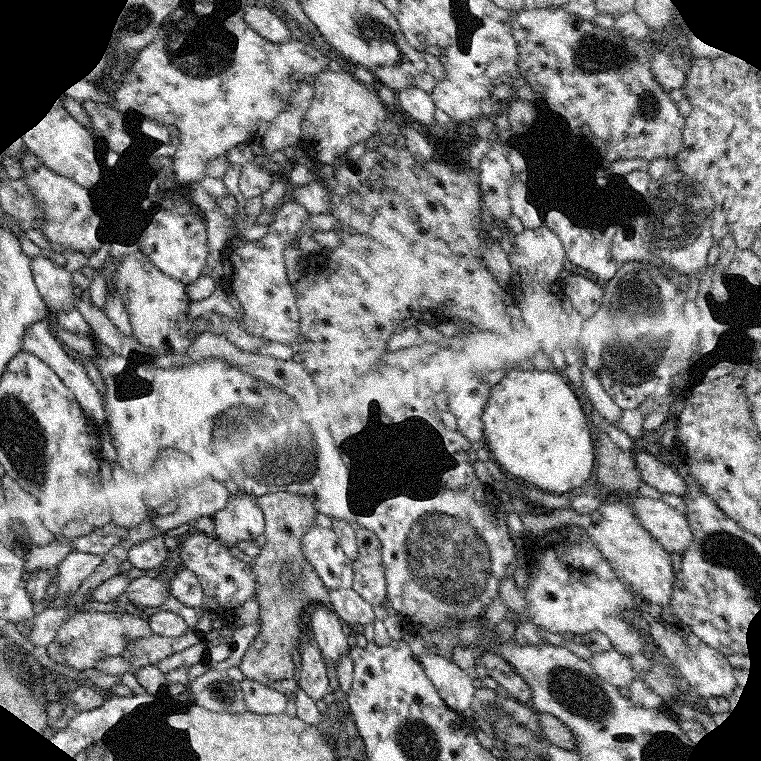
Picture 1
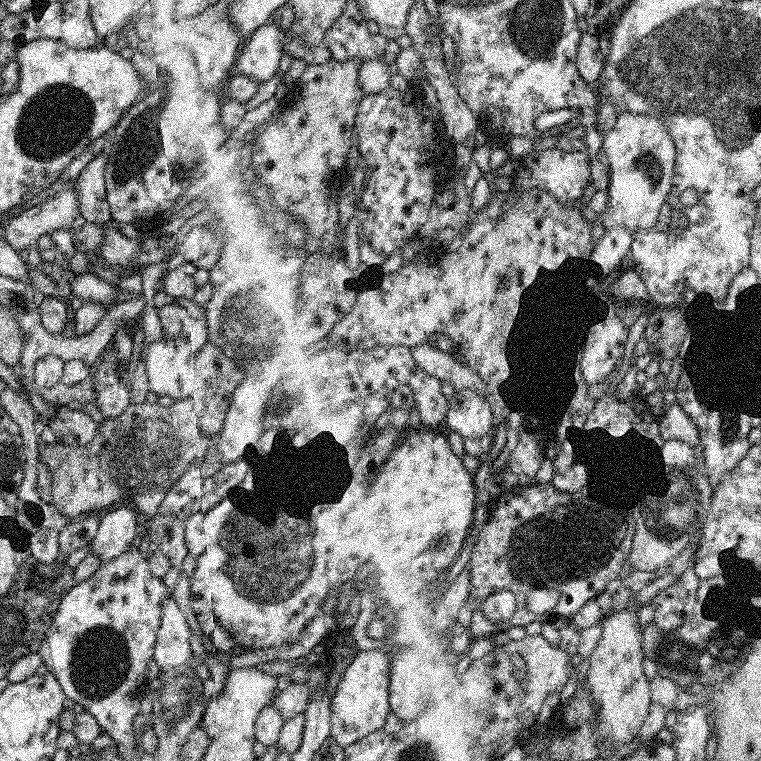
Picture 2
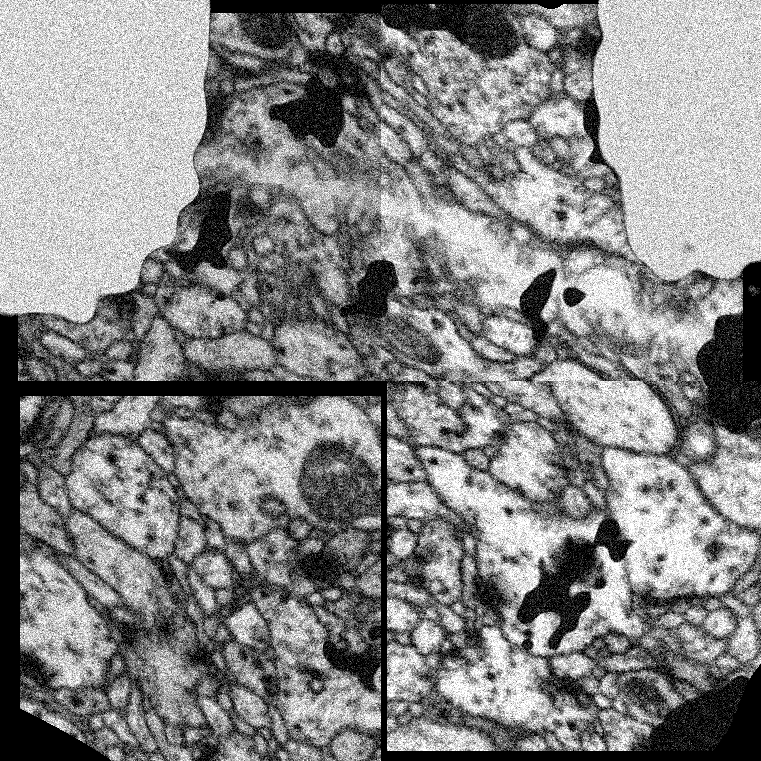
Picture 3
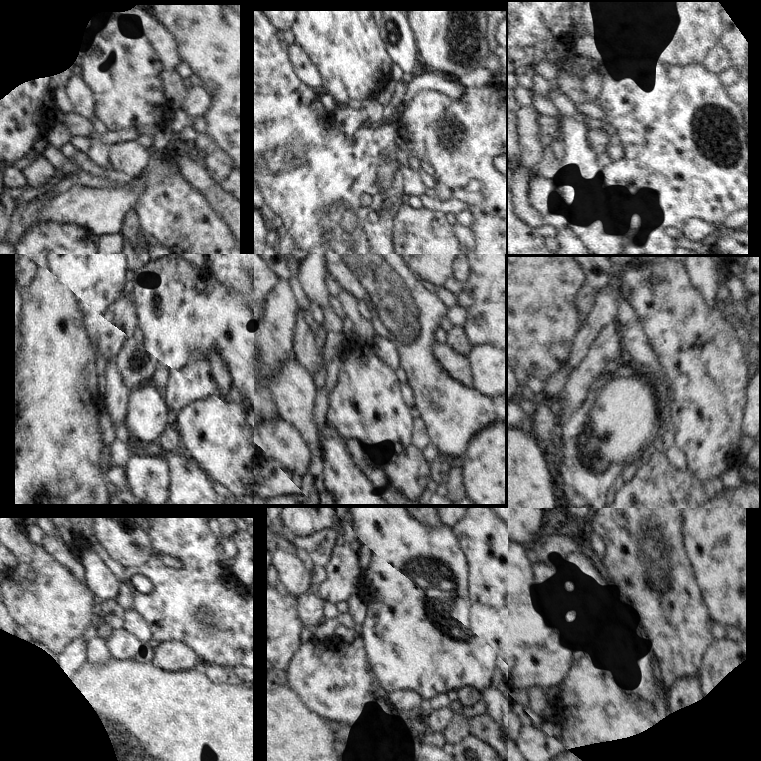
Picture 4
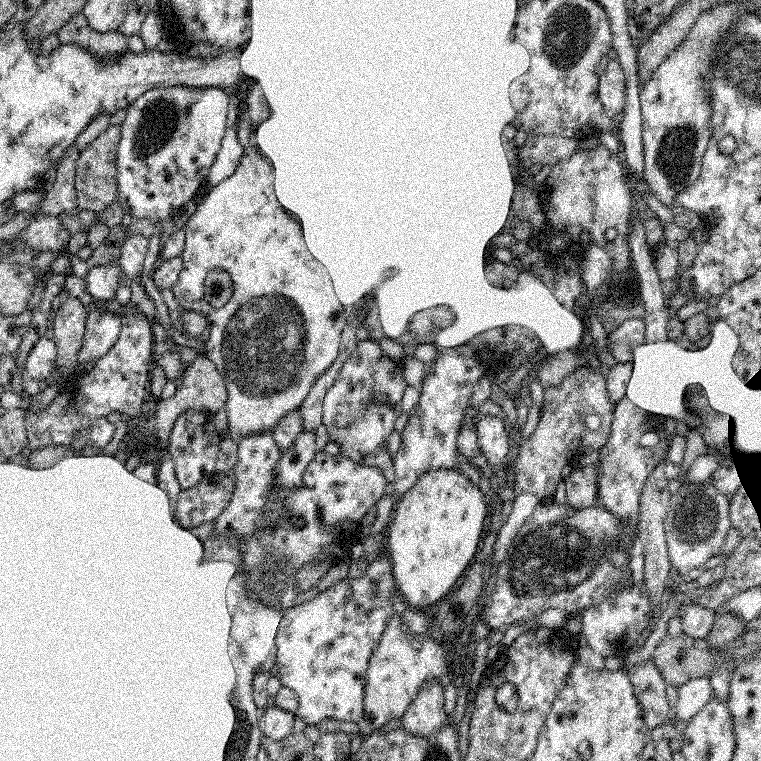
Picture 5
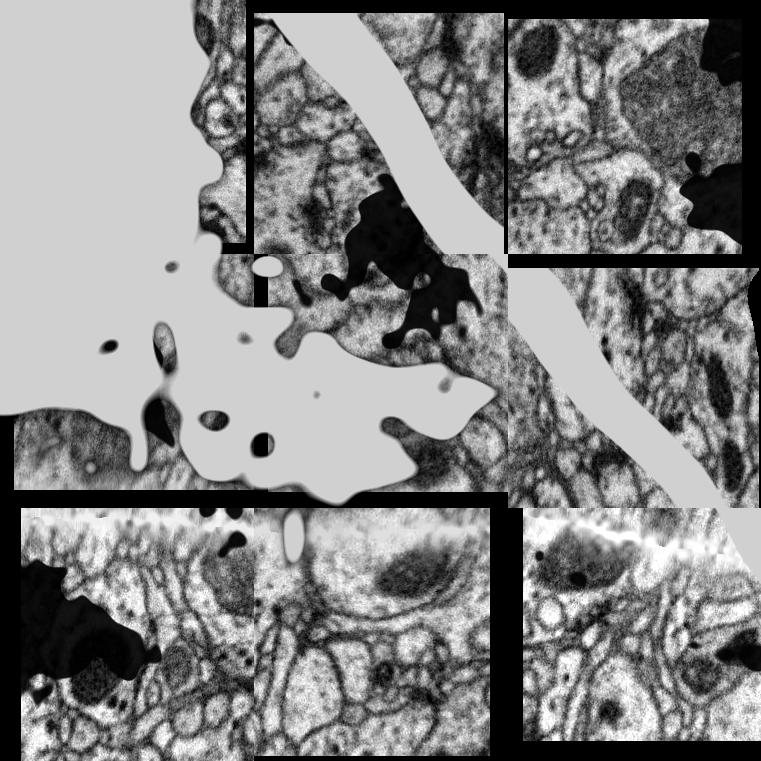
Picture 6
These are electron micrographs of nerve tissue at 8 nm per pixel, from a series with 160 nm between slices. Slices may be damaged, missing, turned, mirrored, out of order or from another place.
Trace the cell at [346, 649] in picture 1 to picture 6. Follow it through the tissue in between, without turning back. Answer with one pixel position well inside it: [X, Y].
[99, 547]

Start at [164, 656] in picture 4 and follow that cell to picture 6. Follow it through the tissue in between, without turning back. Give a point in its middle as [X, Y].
[102, 433]

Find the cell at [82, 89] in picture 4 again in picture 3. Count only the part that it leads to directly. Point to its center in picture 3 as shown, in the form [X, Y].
[60, 346]

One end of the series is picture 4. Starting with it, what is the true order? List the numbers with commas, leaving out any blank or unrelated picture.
4, 3, 5, 1, 2, 6

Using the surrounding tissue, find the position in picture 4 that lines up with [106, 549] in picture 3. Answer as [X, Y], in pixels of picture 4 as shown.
[50, 336]

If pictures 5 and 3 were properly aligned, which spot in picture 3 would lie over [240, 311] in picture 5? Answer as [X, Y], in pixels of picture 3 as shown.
[296, 504]

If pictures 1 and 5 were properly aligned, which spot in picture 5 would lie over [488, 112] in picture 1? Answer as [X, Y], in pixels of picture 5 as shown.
[672, 302]

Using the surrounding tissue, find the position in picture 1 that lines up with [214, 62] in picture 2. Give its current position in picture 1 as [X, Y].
[40, 352]

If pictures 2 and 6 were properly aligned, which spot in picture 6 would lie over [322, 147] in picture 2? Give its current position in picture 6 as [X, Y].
[295, 196]

